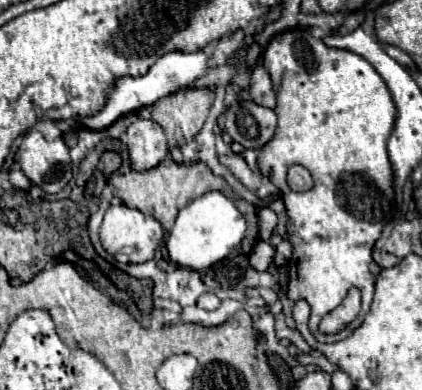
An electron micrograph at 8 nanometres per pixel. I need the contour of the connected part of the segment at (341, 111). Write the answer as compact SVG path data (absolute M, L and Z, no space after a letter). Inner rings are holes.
M304 28L278 34L262 55L263 66L278 94L274 108L278 128L276 136L258 154L258 168L284 196L288 240L294 246L288 298L306 300L312 306L310 332L318 342L338 342L362 324L374 296L374 274L370 272L372 248L394 212L394 172L386 142L394 128L396 106L386 82L368 60L350 50L328 48ZM290 164L302 164L310 170L314 176L310 192L292 192L288 188L286 170ZM342 170L370 170L382 190L366 176L346 174L336 184L338 202L334 202L334 178ZM350 288L360 288L362 292L358 322L348 324L338 334L322 334L318 330L320 320L346 298Z

